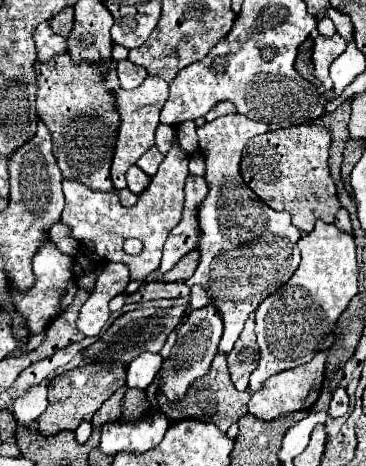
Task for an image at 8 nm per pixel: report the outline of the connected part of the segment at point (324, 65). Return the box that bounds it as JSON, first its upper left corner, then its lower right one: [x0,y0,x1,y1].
[312,33,346,89]

